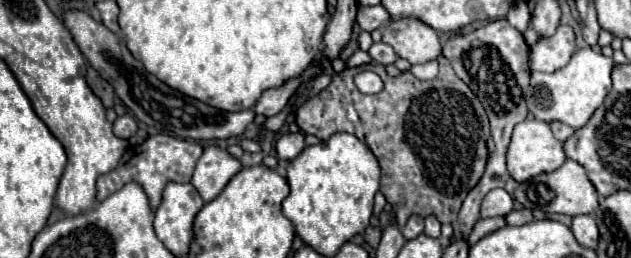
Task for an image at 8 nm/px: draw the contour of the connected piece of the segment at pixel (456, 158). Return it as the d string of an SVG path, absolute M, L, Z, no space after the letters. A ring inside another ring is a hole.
M442 55L438 57L438 61L440 61L440 75L432 81L420 81L410 71L392 77L386 73L384 65L360 65L354 69L344 69L340 75L332 79L332 83L324 91L308 99L296 111L298 127L308 135L318 137L320 141L328 141L332 133L342 133L342 131L352 133L366 141L370 151L380 161L380 169L382 169L380 191L386 197L386 201L392 205L396 223L400 227L408 221L410 215L420 215L420 217L434 215L440 223L454 223L462 201L476 187L488 163L486 141L490 139L490 125L486 111L478 101L478 97L470 91L470 87L454 73L450 61L444 59ZM368 69L376 71L384 81L384 91L378 95L364 95L358 91L354 83L356 73Z

